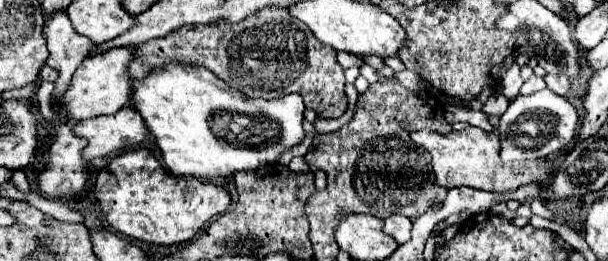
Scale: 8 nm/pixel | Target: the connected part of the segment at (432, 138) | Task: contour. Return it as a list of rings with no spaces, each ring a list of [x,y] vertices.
[[[401,124],[411,140],[419,146],[423,146],[431,154],[431,166],[435,174],[435,184],[443,188],[459,188],[469,186],[475,190],[487,190],[487,192],[515,192],[519,186],[529,182],[547,182],[547,178],[553,172],[553,162],[549,160],[533,160],[533,162],[511,162],[505,164],[499,160],[499,148],[497,148],[497,134],[485,134],[481,128],[465,128],[461,132],[449,132],[439,134],[433,130],[411,130],[407,124]]]

